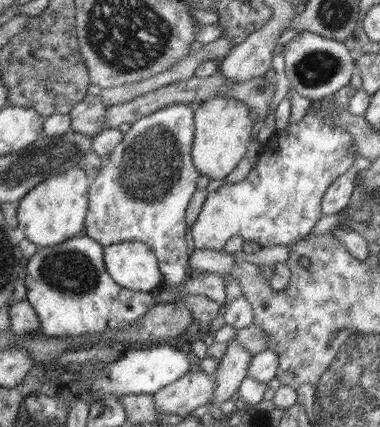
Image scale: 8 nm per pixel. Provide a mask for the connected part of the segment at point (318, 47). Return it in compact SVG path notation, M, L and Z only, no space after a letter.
M301 31L291 39L282 54L285 58L285 74L290 81L289 86L311 101L319 101L336 93L349 84L351 74L357 72L355 56L344 42L323 38L307 31Z

